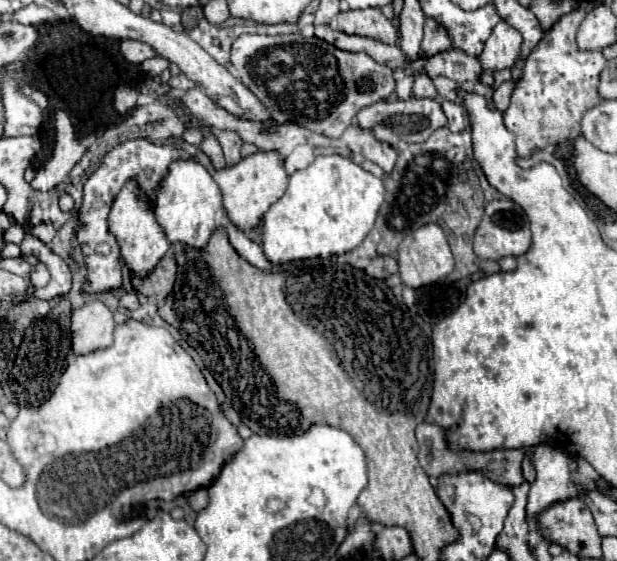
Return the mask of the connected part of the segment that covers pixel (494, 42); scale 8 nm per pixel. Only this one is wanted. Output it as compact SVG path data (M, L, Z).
M499 22L487 38L483 54L479 54L481 68L487 72L511 68L519 58L521 42L523 38L513 26L507 26L507 22Z

